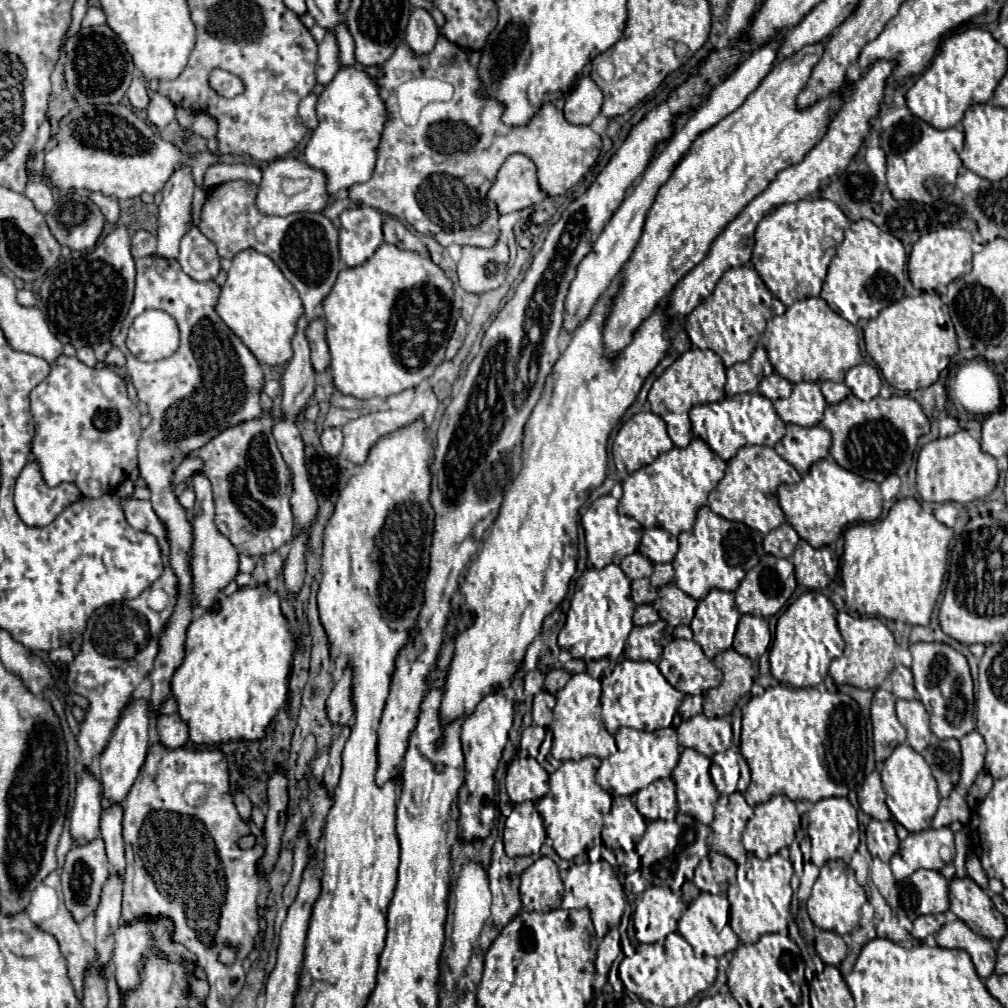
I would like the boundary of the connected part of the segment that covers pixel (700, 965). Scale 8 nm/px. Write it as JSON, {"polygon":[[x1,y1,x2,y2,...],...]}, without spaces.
{"polygon":[[670,933,662,945,640,945,636,949,636,955,632,955,636,961,636,973,626,975,626,979,634,979,634,987,630,987,632,993,640,997,640,1001,650,1001,654,1005,664,1007,682,1007,686,1005,696,993,708,989,716,979,716,957,700,959,694,955,692,947,680,933]]}

